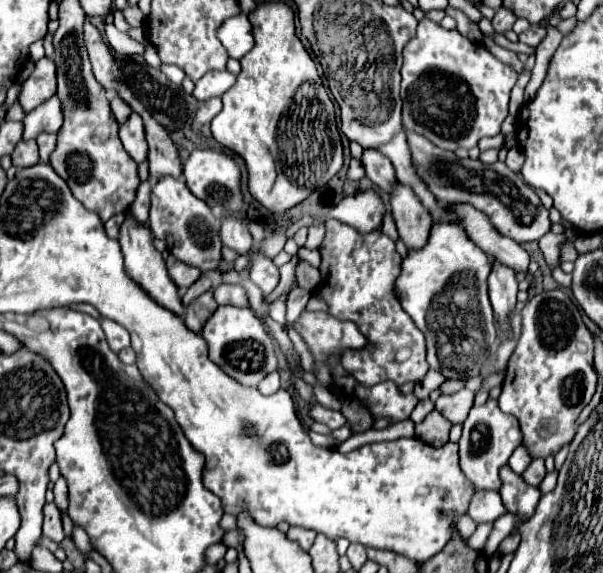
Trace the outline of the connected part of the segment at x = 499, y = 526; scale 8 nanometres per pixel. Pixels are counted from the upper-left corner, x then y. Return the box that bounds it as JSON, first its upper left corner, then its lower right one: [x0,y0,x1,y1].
[484,513,516,557]

